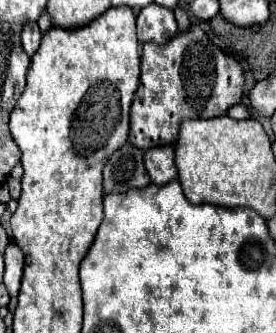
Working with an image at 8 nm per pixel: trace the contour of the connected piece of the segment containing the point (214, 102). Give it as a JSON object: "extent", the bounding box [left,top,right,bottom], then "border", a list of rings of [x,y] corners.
{"extent":[128,27,244,149],"border":[[[190,27],[186,33],[178,33],[164,47],[146,43],[142,51],[140,87],[130,111],[128,141],[138,149],[174,145],[182,121],[224,115],[230,105],[240,103],[242,85],[244,73],[238,61],[214,47],[200,27]]]}

